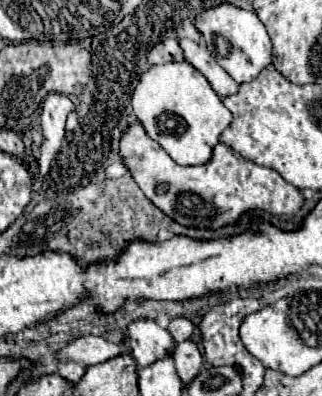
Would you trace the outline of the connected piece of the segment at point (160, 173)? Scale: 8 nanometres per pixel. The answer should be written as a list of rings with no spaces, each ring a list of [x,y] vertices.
[[[134,122],[120,136],[120,156],[146,198],[150,198],[164,214],[182,226],[222,228],[236,222],[248,208],[268,210],[280,218],[290,218],[304,202],[298,188],[290,186],[278,172],[246,160],[222,142],[214,146],[208,164],[180,166],[156,140],[146,134],[140,122]]]

